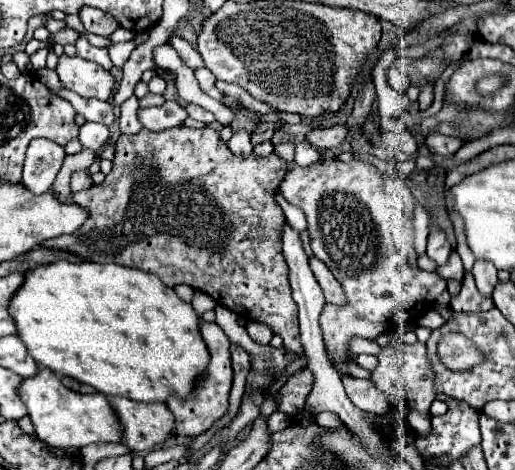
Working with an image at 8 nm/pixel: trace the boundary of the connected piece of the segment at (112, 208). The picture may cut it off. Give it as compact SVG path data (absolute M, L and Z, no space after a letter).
M181 125L177 129L165 129L165 133L141 129L131 137L121 135L115 145L113 169L107 173L105 183L73 193L71 197L75 205L87 211L87 221L75 233L43 241L41 247L69 251L81 261L117 263L149 271L167 287L189 285L247 321L267 323L283 339L283 347L301 357L303 345L299 339L297 305L291 297L289 271L281 253L281 225L285 223L285 215L273 199L285 177L285 169L287 163L275 153L269 157L235 157L211 127L189 129Z

